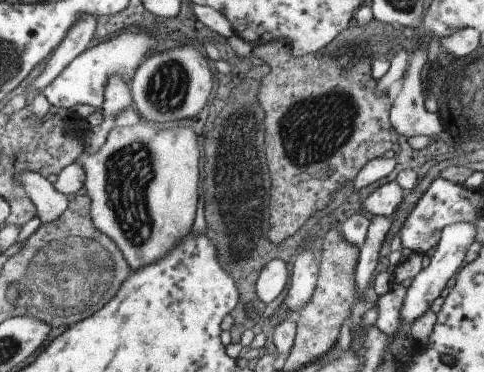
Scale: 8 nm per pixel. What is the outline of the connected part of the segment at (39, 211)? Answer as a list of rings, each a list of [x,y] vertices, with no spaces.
[[[23,169],[18,181],[36,206],[36,215],[42,223],[56,221],[69,206],[70,201],[48,179],[38,172]]]

